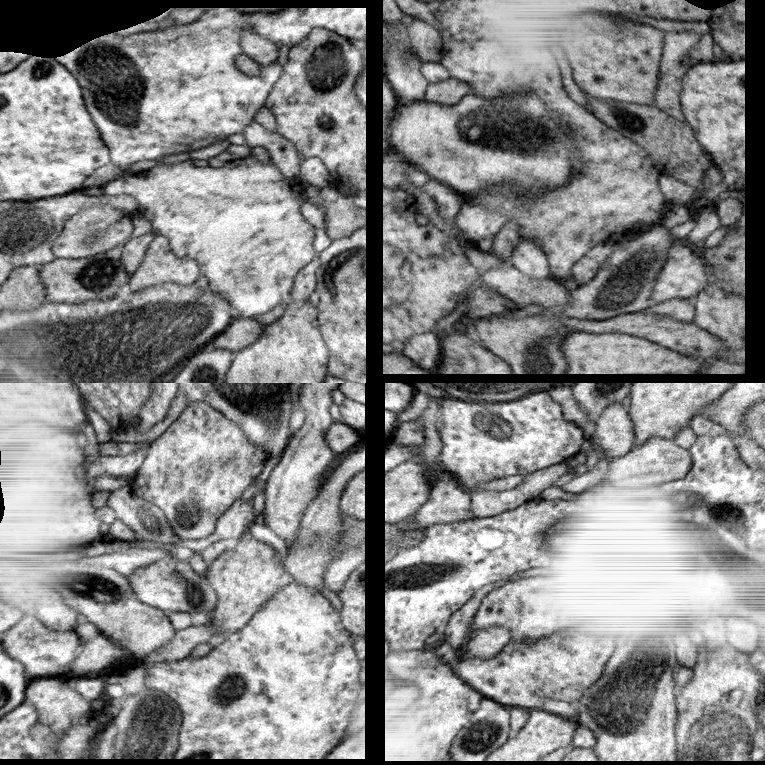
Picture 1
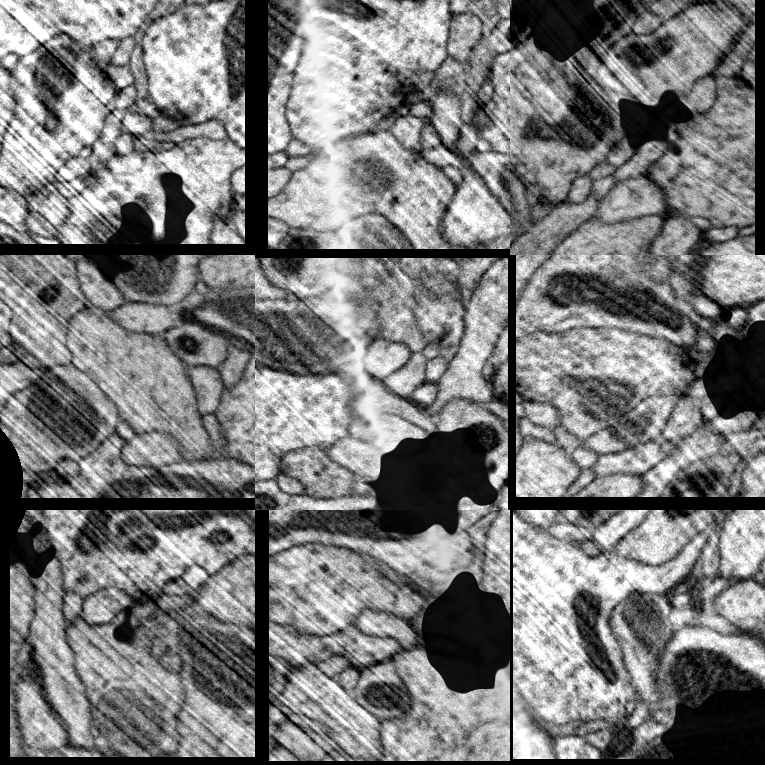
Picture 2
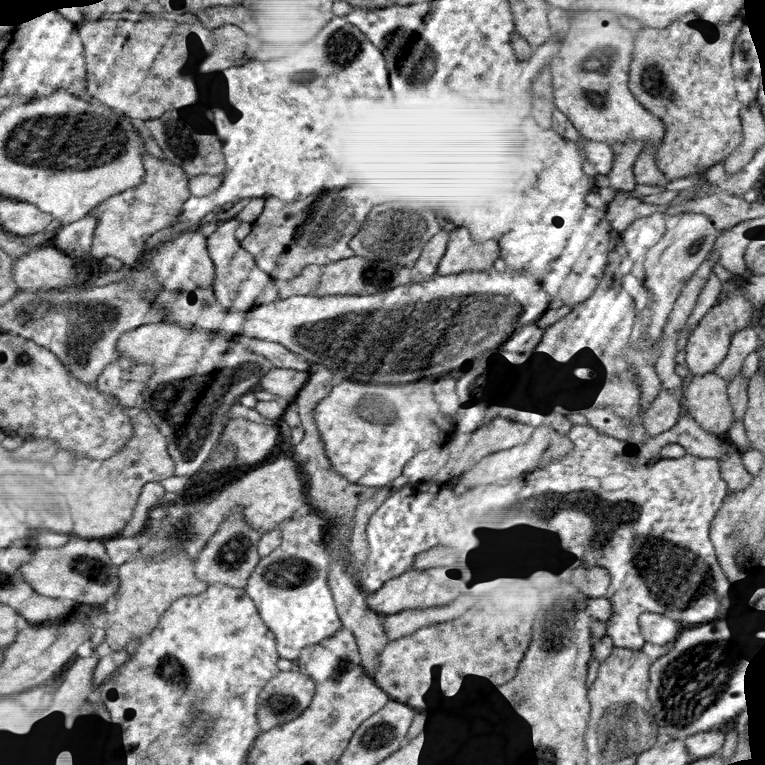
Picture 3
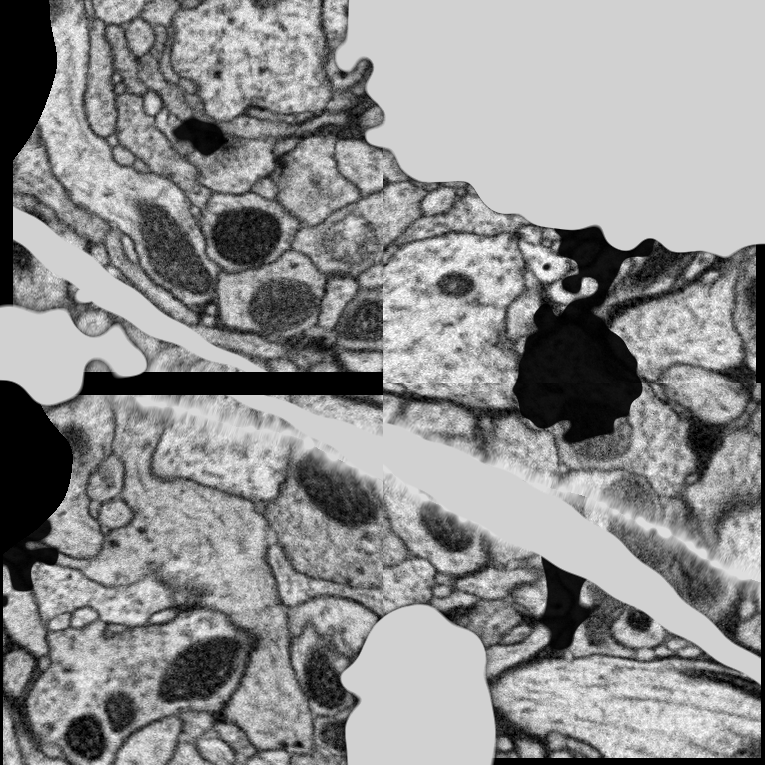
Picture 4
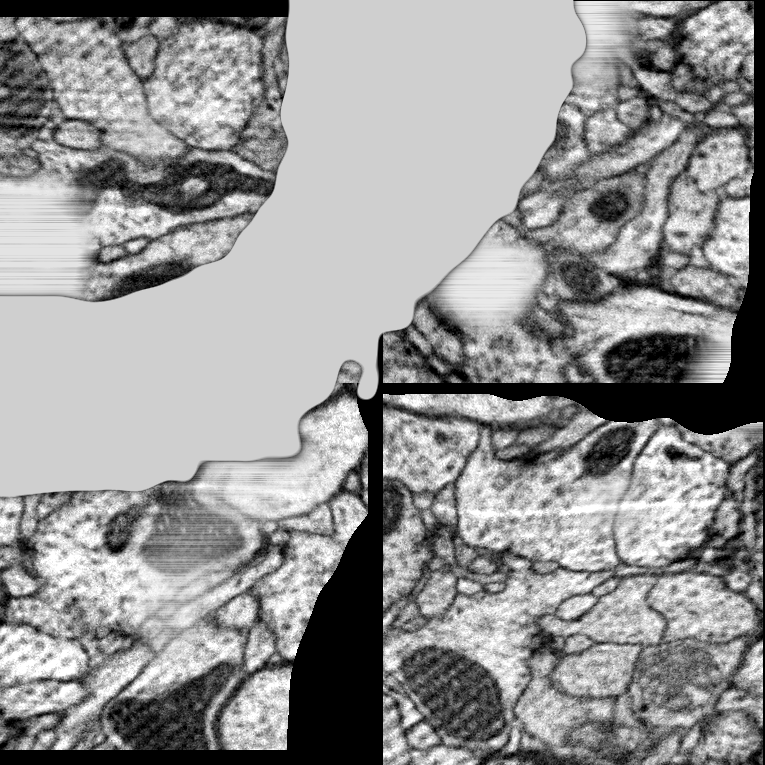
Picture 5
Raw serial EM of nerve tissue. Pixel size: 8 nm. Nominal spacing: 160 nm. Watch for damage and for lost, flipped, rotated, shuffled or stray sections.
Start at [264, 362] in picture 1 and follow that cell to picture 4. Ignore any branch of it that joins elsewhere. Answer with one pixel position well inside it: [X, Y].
[195, 539]

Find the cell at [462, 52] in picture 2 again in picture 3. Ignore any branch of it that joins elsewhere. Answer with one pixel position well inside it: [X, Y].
[234, 48]

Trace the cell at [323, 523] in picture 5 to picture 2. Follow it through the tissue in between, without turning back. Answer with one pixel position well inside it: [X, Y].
[704, 94]

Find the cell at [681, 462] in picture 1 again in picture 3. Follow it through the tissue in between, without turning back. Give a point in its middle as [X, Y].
[545, 446]

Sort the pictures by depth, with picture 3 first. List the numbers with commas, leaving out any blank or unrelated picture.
3, 1, 2, 5, 4

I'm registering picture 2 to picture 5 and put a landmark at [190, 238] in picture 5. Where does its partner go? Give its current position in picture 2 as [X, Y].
[243, 566]

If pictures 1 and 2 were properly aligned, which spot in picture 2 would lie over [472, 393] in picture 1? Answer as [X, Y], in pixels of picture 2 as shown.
[333, 365]

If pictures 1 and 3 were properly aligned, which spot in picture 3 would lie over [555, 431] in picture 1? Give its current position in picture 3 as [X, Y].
[446, 418]

